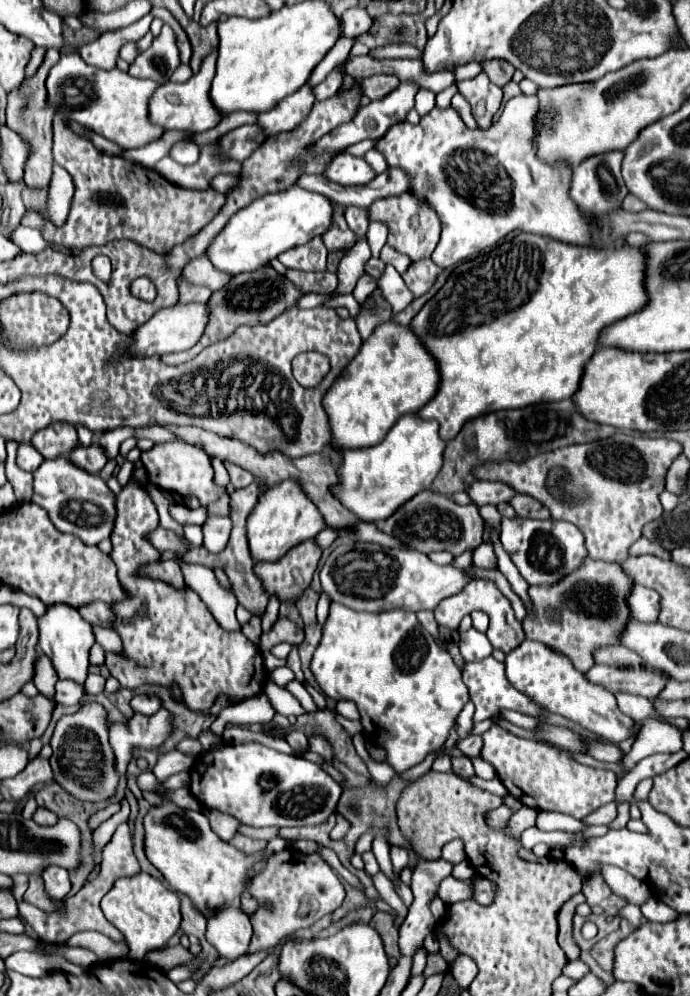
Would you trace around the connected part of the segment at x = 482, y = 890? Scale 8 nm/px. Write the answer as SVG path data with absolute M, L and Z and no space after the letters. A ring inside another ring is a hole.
M478 877L476 879L476 893L474 893L474 899L488 905L492 903L492 899L496 897L496 883L490 883L488 879L484 877Z

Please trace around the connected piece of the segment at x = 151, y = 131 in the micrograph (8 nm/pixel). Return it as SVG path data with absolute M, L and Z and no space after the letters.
M62 55L46 79L48 105L56 107L56 113L72 117L124 149L144 147L162 135L162 127L148 123L148 99L154 89L154 81L136 79L120 69L102 71L90 67L78 55Z

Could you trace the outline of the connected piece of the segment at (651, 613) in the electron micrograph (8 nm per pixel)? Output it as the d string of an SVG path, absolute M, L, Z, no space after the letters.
M632 585L628 599L626 599L630 615L640 621L656 621L658 619L658 609L660 609L658 601L660 601L658 593L648 587L642 587L642 585Z

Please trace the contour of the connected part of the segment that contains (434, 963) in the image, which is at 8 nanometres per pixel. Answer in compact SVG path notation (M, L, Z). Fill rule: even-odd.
M440 951L436 953L428 953L428 963L426 963L426 969L424 969L424 977L432 977L437 973L444 973L448 969L449 963L442 957Z

